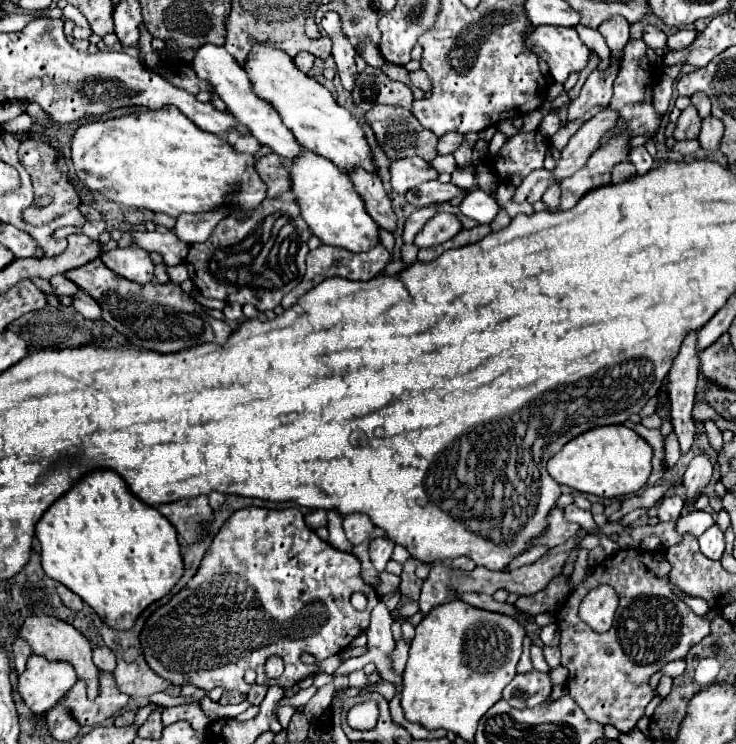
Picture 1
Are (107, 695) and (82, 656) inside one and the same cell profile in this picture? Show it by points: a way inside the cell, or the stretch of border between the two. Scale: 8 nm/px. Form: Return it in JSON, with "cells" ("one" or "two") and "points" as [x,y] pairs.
{"cells":"two","points":[[77,679],[86,681],[87,695],[89,695],[91,699],[94,699],[97,696],[99,690],[99,671]]}

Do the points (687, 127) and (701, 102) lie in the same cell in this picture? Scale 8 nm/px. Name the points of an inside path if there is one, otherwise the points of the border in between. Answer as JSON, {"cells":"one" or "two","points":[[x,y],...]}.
{"cells":"two","points":[[691,104],[695,106],[695,108],[698,110],[699,116],[703,120]]}

